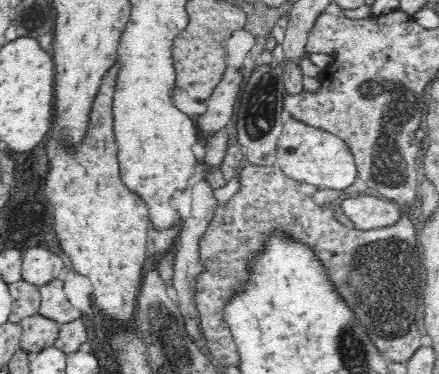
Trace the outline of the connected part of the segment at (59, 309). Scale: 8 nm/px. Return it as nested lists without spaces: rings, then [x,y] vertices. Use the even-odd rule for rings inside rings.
[[[51,280],[49,284],[38,289],[40,292],[39,314],[60,325],[69,323],[75,318],[81,318],[81,311],[78,311],[65,295],[63,281]]]

